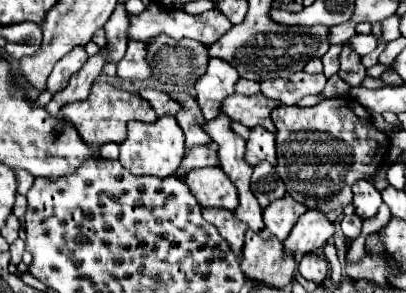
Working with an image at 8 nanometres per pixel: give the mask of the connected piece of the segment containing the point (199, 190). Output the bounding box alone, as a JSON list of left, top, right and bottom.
[185,166,239,210]

